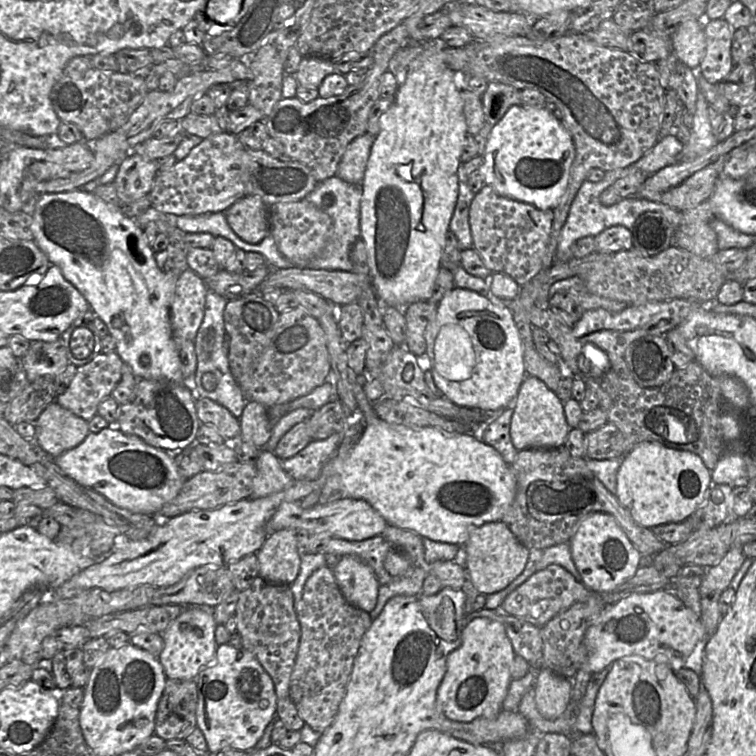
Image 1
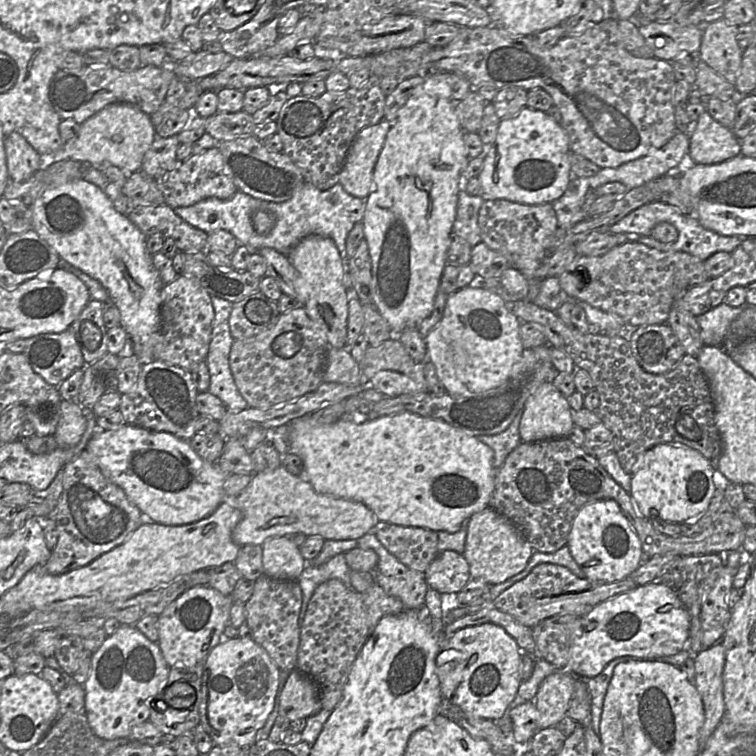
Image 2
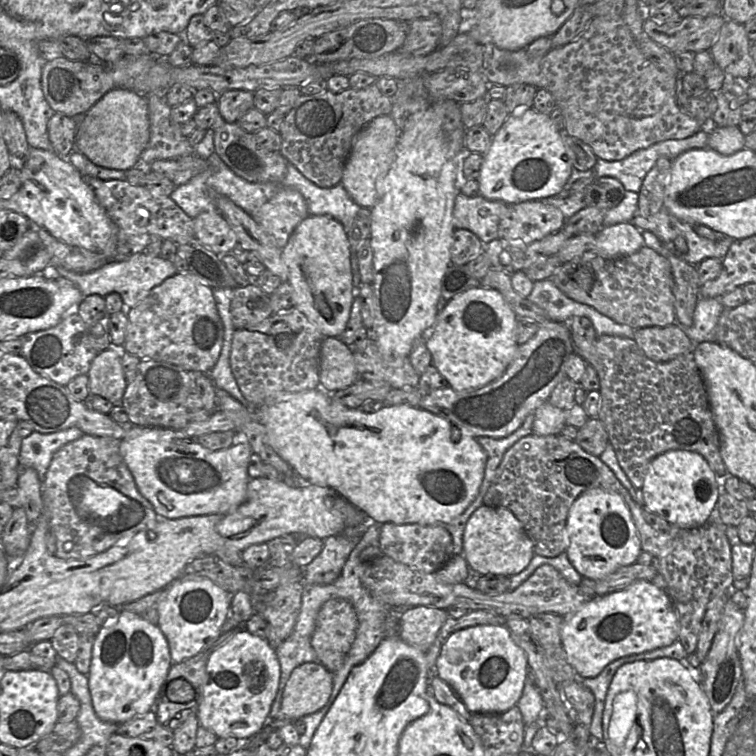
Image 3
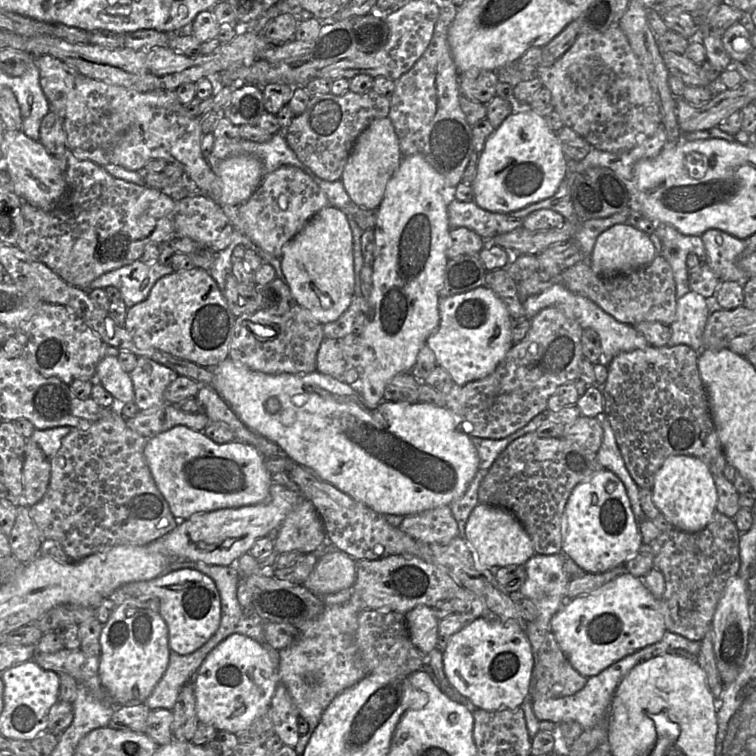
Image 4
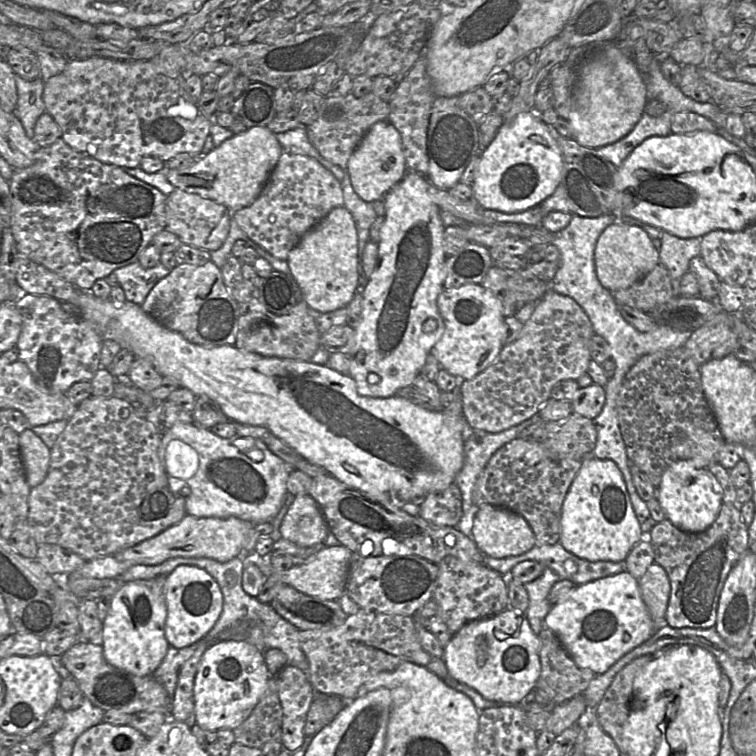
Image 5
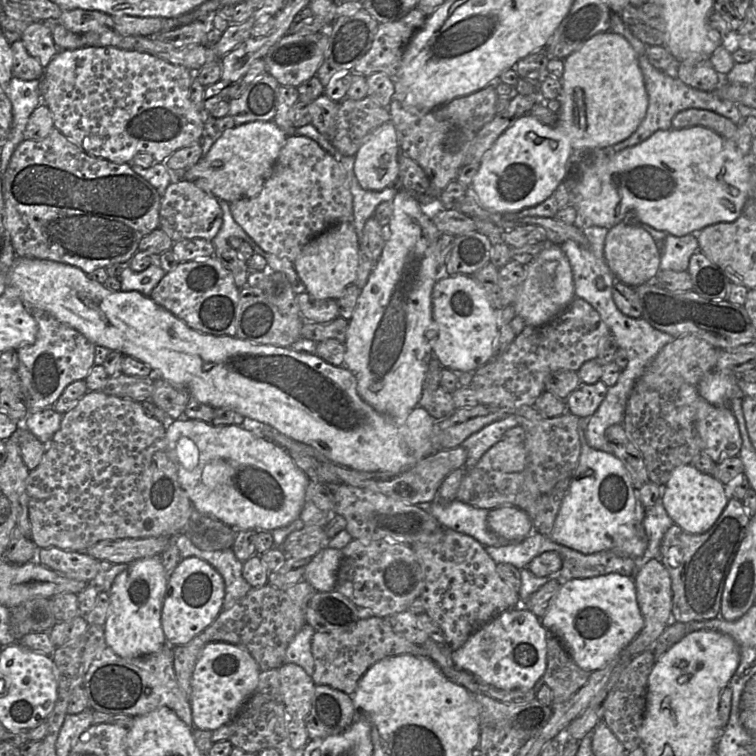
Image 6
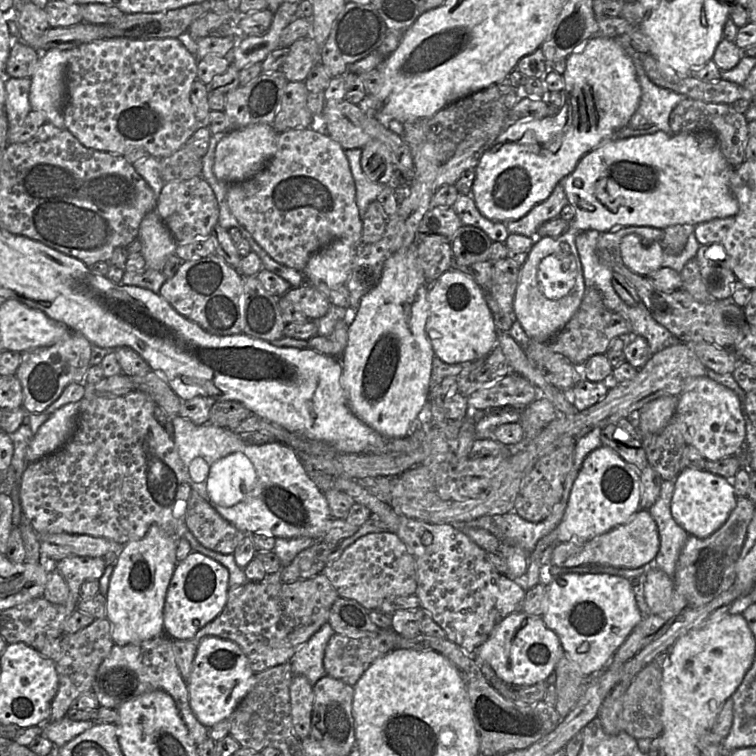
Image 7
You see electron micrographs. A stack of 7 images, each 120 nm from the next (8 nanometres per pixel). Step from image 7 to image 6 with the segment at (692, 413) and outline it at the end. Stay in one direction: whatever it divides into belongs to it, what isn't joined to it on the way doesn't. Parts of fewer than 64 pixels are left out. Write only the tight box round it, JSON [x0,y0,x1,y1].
[696,402,742,463]

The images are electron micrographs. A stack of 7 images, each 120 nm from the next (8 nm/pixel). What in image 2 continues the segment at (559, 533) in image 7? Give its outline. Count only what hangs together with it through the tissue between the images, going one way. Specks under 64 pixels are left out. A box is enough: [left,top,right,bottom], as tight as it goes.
[567,500,643,582]

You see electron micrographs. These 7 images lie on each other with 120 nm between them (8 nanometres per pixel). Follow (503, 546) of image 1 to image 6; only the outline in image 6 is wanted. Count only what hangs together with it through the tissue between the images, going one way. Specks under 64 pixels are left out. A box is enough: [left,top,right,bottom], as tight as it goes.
[487,506,534,542]

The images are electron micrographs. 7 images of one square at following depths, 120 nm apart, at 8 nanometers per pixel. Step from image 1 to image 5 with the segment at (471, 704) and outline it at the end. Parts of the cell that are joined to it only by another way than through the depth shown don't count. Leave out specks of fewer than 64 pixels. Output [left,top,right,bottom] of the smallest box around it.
[443,608,541,705]

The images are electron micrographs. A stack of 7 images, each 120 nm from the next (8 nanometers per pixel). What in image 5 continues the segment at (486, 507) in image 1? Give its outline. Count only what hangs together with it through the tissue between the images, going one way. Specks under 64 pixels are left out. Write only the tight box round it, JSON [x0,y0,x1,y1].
[78,291,464,502]

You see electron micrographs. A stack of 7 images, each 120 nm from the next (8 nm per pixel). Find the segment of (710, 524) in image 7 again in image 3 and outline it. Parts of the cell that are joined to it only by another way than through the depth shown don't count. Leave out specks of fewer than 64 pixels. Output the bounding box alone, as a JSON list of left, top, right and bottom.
[640,450,719,529]

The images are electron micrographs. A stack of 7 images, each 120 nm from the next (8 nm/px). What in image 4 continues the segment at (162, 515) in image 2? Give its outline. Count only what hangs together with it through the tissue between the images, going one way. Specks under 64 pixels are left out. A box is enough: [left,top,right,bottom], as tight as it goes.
[144,425,273,521]

